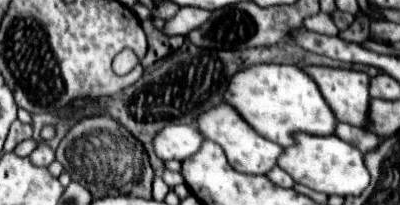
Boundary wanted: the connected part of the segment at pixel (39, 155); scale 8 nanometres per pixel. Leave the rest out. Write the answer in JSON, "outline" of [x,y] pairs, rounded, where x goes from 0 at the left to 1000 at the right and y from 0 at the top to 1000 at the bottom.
{"outline":[[[98,693],[98,722],[88,722],[73,771],[88,810],[123,810],[138,780],[138,741],[113,693]]]}

